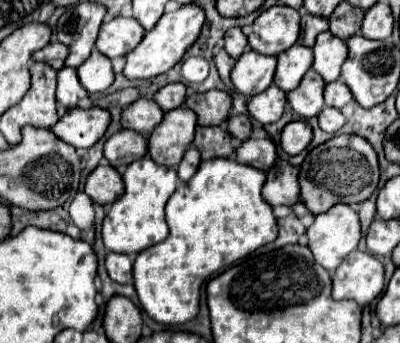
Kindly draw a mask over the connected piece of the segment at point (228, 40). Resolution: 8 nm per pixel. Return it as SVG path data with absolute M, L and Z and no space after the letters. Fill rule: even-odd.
M232 27L224 35L224 49L232 59L238 59L246 51L246 35L240 31L240 27Z

